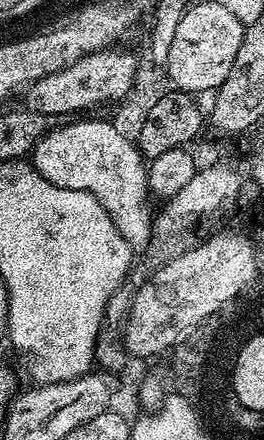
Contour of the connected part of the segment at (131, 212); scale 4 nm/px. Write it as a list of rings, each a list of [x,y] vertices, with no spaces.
[[[81,117],[78,123],[65,121],[62,127],[54,126],[33,147],[32,166],[47,181],[72,191],[90,191],[107,209],[115,229],[129,242],[130,247],[140,249],[155,235],[155,215],[149,212],[151,202],[147,163],[137,144],[129,139],[113,123],[105,119]]]

